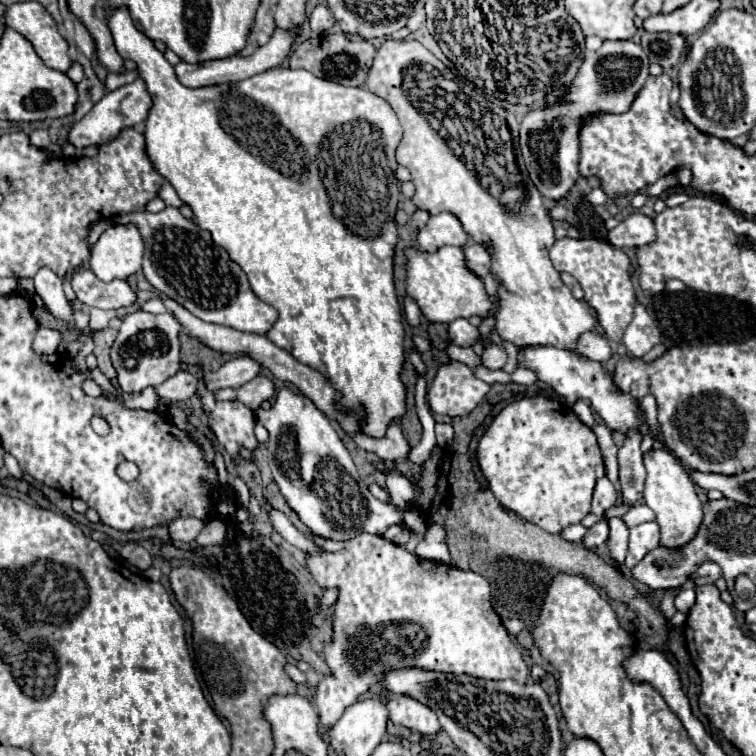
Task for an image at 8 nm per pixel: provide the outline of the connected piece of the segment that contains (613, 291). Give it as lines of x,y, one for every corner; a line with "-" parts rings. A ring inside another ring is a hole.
562,238
556,240
554,246
550,248
550,258
554,262
554,268
558,272
570,272
582,286
584,290
584,300
596,310
598,322
606,332
606,338
610,342
620,342
626,326
630,324
634,316
634,286
630,282
630,258
618,250
612,248
608,242
598,242
598,240
572,240
572,238

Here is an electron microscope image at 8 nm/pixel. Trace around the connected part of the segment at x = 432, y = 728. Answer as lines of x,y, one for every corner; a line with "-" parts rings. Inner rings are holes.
390,696
388,710
390,710
390,720
394,724
406,726
424,736
438,734
440,730
440,722
436,714
426,704
420,704
418,700
412,700
410,696

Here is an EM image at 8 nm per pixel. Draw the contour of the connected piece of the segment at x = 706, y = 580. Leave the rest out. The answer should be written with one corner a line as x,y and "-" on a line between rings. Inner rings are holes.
704,562
704,564
692,574
692,582
694,582
696,586
714,584
720,576
722,576
722,570
720,570
718,564
714,564
714,562

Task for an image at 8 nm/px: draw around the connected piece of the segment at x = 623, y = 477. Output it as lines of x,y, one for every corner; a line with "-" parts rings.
632,428
632,432
628,432
622,448
618,450
620,484
622,484
622,504
608,508
608,512
604,512
604,516
592,516
592,514
588,514
582,520
584,526
590,528
592,524
596,524
600,520
614,518
614,516
624,516
624,512
628,512
628,508
634,506
642,498
646,470
644,470
644,464
642,464
640,442
642,442
642,432
638,428

